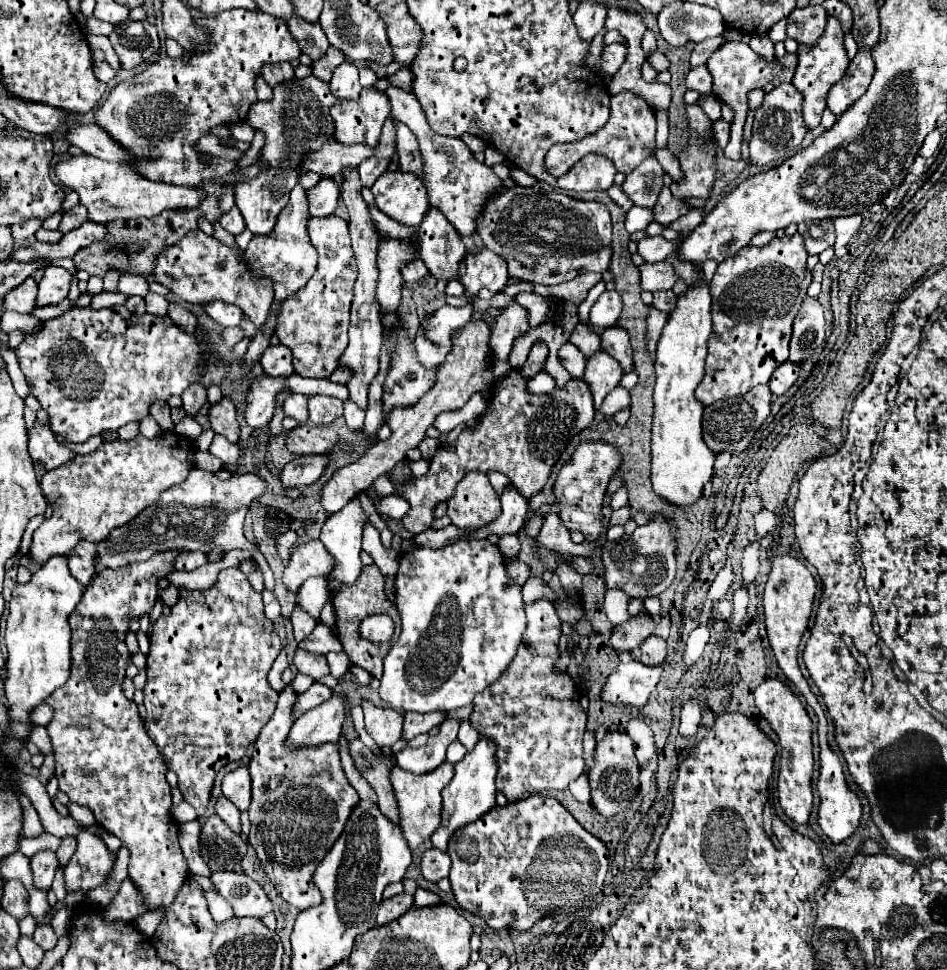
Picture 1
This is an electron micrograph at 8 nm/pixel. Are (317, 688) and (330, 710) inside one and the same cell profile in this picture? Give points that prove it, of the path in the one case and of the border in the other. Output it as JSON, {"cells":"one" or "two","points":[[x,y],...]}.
{"cells":"two","points":[[294,720],[302,717],[307,711],[318,707],[321,703],[328,701],[334,692]]}

